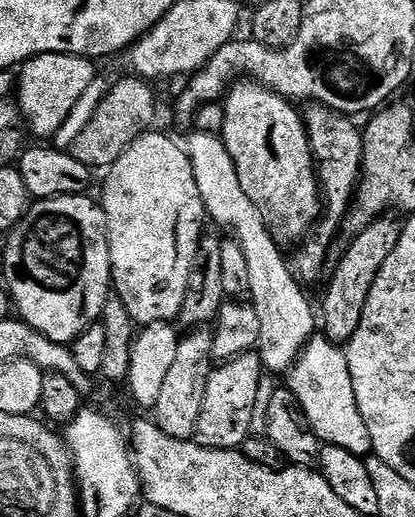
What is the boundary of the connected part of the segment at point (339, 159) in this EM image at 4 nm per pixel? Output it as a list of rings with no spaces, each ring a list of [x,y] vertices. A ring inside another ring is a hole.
[[[311,103],[302,110],[303,123],[307,127],[307,138],[311,152],[317,162],[317,176],[321,186],[321,220],[313,235],[298,246],[299,254],[293,257],[293,272],[300,282],[315,281],[327,265],[327,252],[331,249],[331,240],[340,236],[341,226],[351,203],[355,200],[355,191],[363,175],[363,134],[360,126],[355,126],[350,116],[333,111],[318,103]]]

